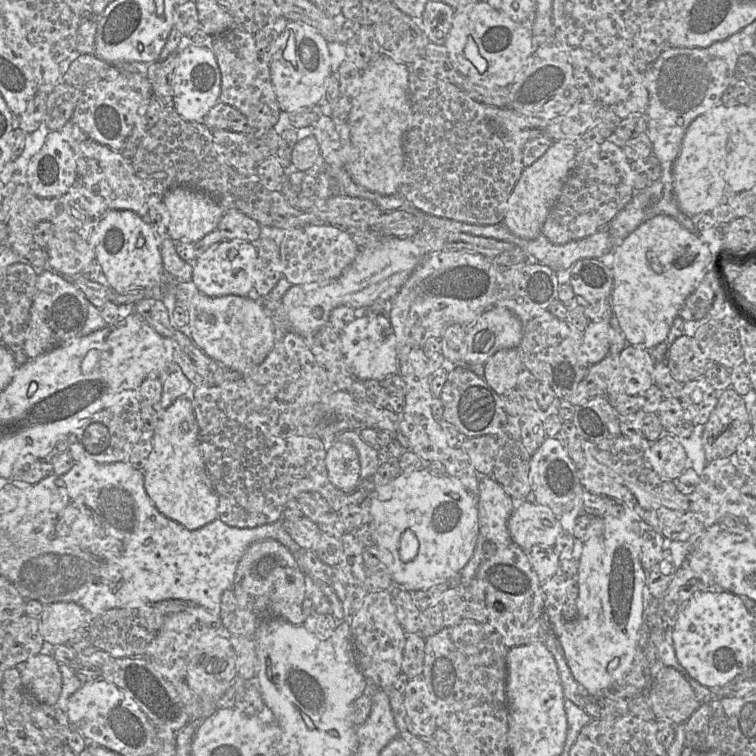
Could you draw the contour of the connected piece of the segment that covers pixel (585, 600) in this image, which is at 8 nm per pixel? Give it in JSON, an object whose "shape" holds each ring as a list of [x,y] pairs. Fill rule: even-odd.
{"shape":[[[622,505],[621,516],[604,517],[602,533],[600,535],[593,536],[584,542],[582,554],[578,560],[578,598],[576,617],[573,620],[566,620],[555,608],[552,606],[547,606],[546,604],[546,617],[550,625],[550,630],[556,636],[559,647],[561,647],[563,650],[564,658],[572,673],[572,676],[574,677],[575,681],[581,685],[589,695],[592,696],[602,696],[603,690],[609,690],[609,687],[611,687],[618,679],[620,679],[622,674],[630,668],[638,647],[639,631],[643,622],[644,612],[646,610],[644,603],[644,589],[647,585],[647,572],[641,565],[641,544],[643,532],[646,530],[646,528],[652,527],[647,527],[647,525],[642,522],[640,517],[634,511],[630,511],[629,508],[623,508],[623,506],[625,505]]]}

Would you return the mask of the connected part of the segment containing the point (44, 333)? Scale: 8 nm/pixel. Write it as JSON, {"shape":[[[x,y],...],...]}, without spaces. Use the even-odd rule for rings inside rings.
{"shape":[[[38,270],[36,293],[30,310],[23,352],[35,359],[80,336],[88,314],[89,302],[70,278],[51,270]]]}

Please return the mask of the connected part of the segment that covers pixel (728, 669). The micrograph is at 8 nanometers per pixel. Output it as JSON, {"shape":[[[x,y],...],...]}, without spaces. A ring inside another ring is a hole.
{"shape":[[[699,591],[679,611],[672,641],[678,662],[693,679],[707,688],[721,688],[752,666],[754,622],[740,596]]]}

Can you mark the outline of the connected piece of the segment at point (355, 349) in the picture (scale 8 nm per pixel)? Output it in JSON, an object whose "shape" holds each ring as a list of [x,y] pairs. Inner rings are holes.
{"shape":[[[366,312],[348,324],[340,338],[345,362],[358,380],[381,381],[389,375],[399,374],[398,346],[389,317]]]}

